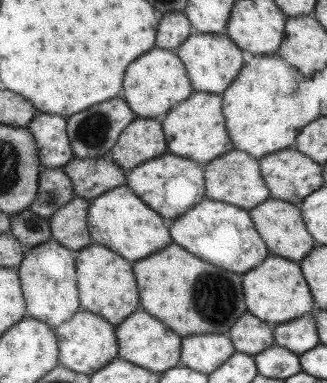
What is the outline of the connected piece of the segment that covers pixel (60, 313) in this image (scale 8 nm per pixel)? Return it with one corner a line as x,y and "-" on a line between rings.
53,239
26,250
16,272
25,302
25,317
41,321
51,329
69,321
81,309
78,302
74,254

